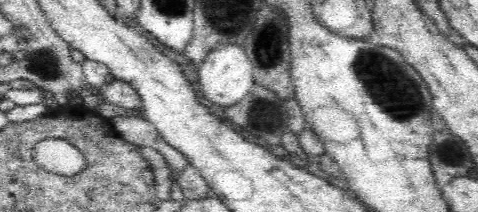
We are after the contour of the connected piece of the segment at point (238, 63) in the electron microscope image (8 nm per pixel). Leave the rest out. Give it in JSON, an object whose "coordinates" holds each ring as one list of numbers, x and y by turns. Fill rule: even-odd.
{"coordinates":[[224,45,223,48,216,49,204,61,204,64,199,68,197,73,205,97,210,102,222,106,225,110,243,101,247,97,247,94,251,93,251,88,254,86,251,60,245,53,245,49,238,47,238,45]]}

